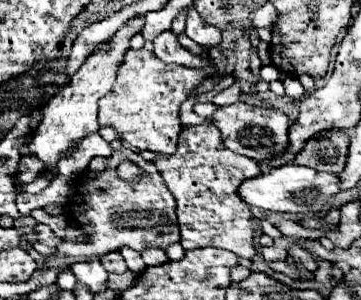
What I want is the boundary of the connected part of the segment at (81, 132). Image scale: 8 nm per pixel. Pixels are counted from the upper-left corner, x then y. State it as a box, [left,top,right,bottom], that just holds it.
[16,16,144,194]

